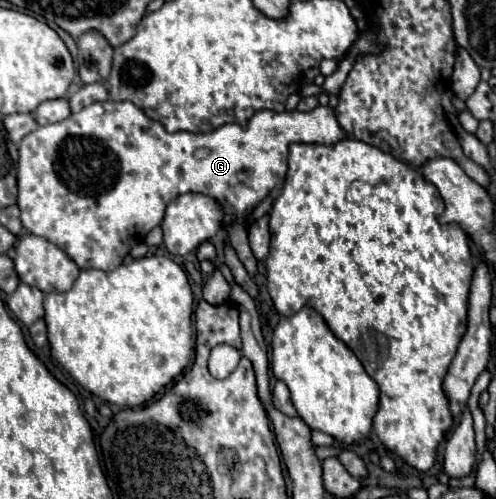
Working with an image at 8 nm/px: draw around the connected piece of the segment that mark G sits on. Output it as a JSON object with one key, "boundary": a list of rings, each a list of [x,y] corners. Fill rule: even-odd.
{"boundary":[[[105,101],[105,109],[103,103],[91,103],[79,113],[71,113],[65,121],[39,127],[21,139],[17,207],[21,211],[23,227],[63,249],[79,269],[111,271],[119,267],[129,251],[161,223],[167,203],[177,195],[195,191],[215,197],[223,205],[225,225],[229,225],[243,219],[267,193],[283,187],[291,143],[331,145],[343,139],[347,139],[347,133],[339,127],[329,107],[317,107],[309,113],[257,111],[247,125],[227,123],[211,133],[169,133],[131,101]]]}

